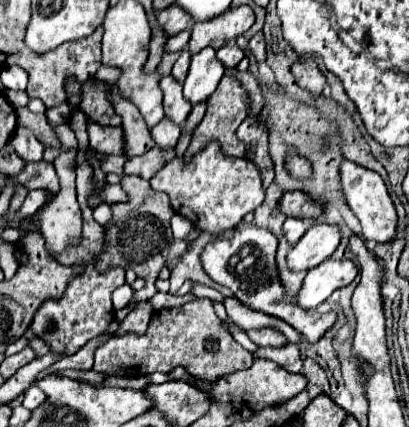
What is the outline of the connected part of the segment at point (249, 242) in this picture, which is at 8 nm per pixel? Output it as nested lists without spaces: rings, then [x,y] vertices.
[[[237,223],[233,227],[231,239],[213,239],[209,241],[201,251],[201,265],[203,271],[219,285],[225,285],[231,289],[233,297],[237,297],[243,305],[251,307],[253,311],[261,311],[265,315],[277,317],[291,327],[295,327],[299,333],[303,333],[311,343],[319,341],[327,329],[333,327],[337,321],[337,315],[333,311],[319,313],[319,311],[305,311],[297,305],[297,297],[285,297],[285,287],[281,285],[275,253],[277,253],[279,239],[265,227],[257,227],[255,223]]]

